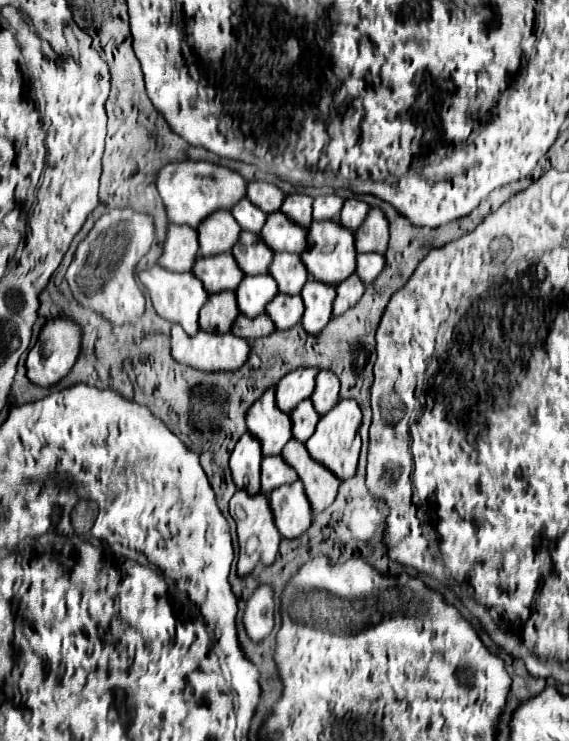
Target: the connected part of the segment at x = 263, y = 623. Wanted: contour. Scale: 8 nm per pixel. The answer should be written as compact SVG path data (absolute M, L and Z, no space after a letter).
M261 585L249 597L243 623L247 635L255 641L263 641L275 627L275 591L271 585Z

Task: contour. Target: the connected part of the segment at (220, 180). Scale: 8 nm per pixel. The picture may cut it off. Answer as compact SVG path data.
M179 161L163 167L163 173L159 173L159 193L163 197L163 203L167 205L167 215L171 217L171 223L183 223L191 227L199 227L203 219L207 219L211 213L225 209L231 211L245 195L247 195L247 181L227 167L209 163L209 161Z

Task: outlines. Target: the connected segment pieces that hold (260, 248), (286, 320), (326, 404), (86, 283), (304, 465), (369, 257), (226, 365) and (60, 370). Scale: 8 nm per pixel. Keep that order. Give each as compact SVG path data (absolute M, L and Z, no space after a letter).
M247 231L241 233L241 237L239 237L235 249L231 249L231 253L245 275L267 273L273 263L273 255L275 255L275 251L269 245L265 245L265 241L259 235L247 233Z
M277 295L269 305L267 305L267 315L271 321L275 321L277 329L291 329L293 325L301 323L303 319L303 299L301 297L291 297L291 295Z
M331 369L319 371L319 379L315 385L315 393L311 395L311 401L315 401L315 409L319 409L321 415L325 415L339 401L339 387L339 377Z
M131 207L103 213L89 235L79 243L67 269L67 283L79 305L99 313L111 327L133 323L145 313L145 297L135 281L135 265L149 253L155 241L155 219Z
M291 439L283 447L281 455L287 457L287 461L291 461L291 465L295 465L299 479L307 487L307 499L311 501L313 511L321 513L323 509L327 509L337 497L337 489L341 485L341 479L333 471L329 471L325 465L315 461L309 455L303 441Z
M361 253L357 261L357 275L363 277L365 285L371 285L375 277L383 271L385 267L385 255L381 253Z
M173 325L173 329L171 329L171 349L173 349L171 355L179 363L189 365L199 371L207 371L207 373L241 369L247 363L249 353L251 353L251 345L243 337L233 337L233 333L213 335L213 333L205 333L205 331L199 331L195 337L189 337L181 325Z
M67 317L49 321L43 327L35 347L27 355L25 367L27 367L29 381L33 385L37 385L37 387L49 387L49 385L61 381L69 373L69 369L73 367L73 363L75 363L75 359L79 355L79 347L81 347L81 327L75 321L71 321Z

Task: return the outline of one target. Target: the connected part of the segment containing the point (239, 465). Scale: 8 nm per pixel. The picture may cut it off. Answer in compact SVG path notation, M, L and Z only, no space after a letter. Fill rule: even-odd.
M245 433L231 453L231 473L235 485L239 489L247 489L251 495L261 491L261 459L263 453L259 439L251 433Z

